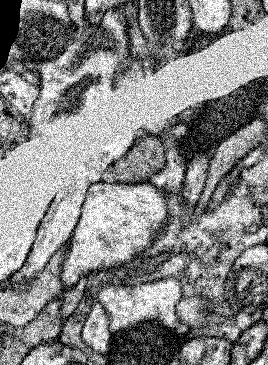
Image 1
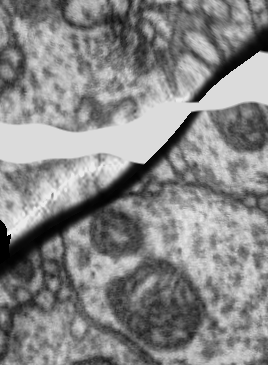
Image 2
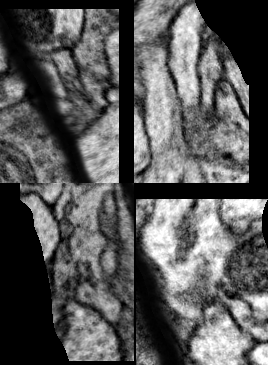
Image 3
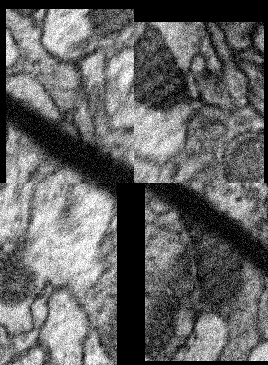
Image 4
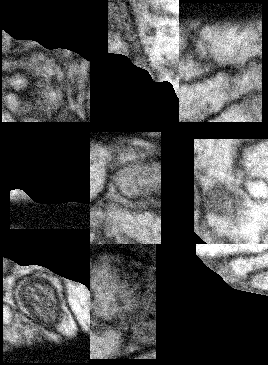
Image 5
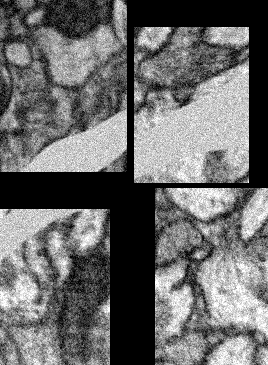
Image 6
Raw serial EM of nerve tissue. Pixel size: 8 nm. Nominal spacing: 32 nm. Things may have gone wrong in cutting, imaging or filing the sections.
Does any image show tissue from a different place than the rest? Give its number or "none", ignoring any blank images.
2

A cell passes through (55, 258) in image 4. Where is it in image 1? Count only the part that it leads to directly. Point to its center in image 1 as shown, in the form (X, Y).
(79, 70)

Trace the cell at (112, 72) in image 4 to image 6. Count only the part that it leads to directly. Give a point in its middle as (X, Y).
(120, 16)

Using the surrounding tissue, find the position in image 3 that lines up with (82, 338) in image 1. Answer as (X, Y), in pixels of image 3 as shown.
(52, 61)

